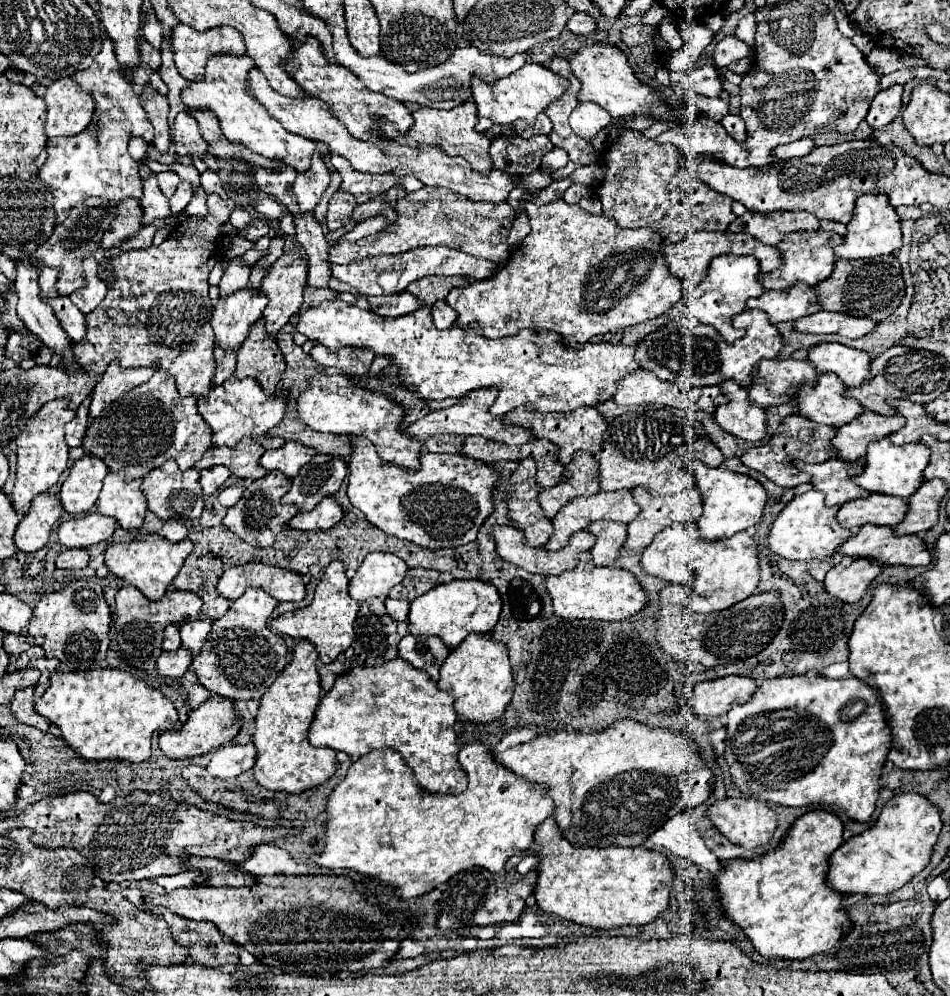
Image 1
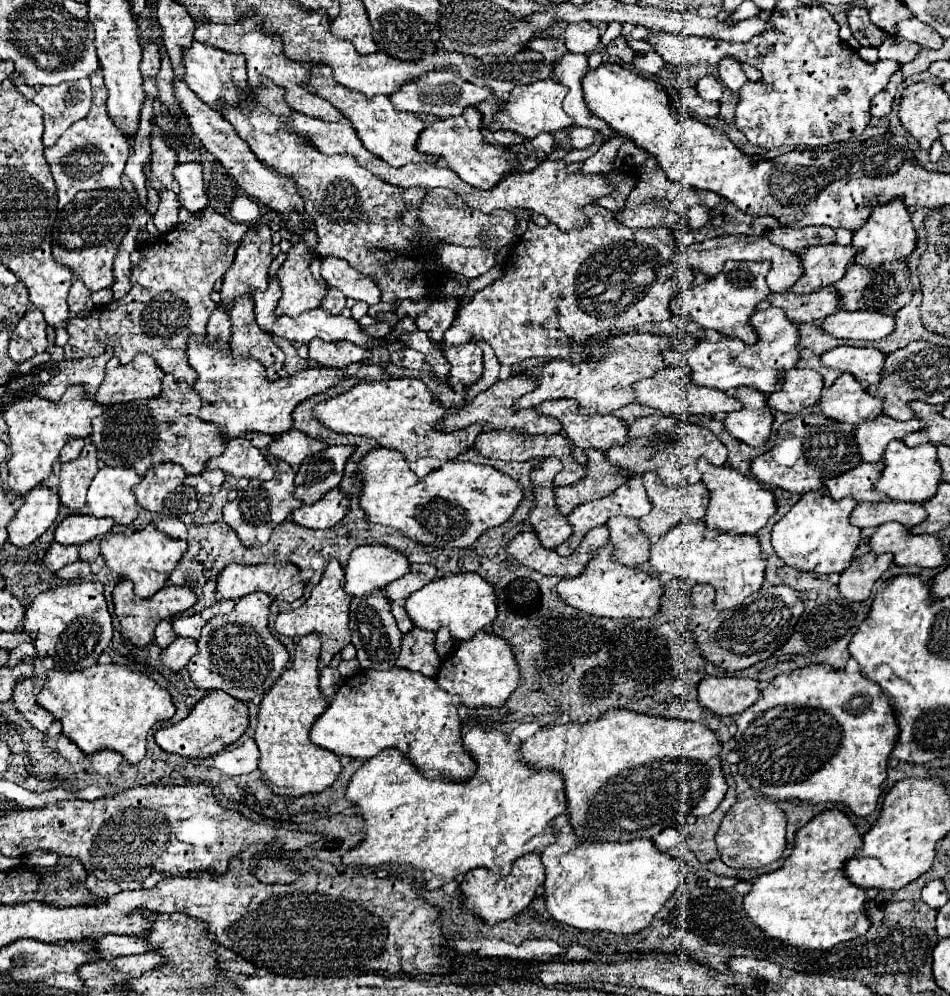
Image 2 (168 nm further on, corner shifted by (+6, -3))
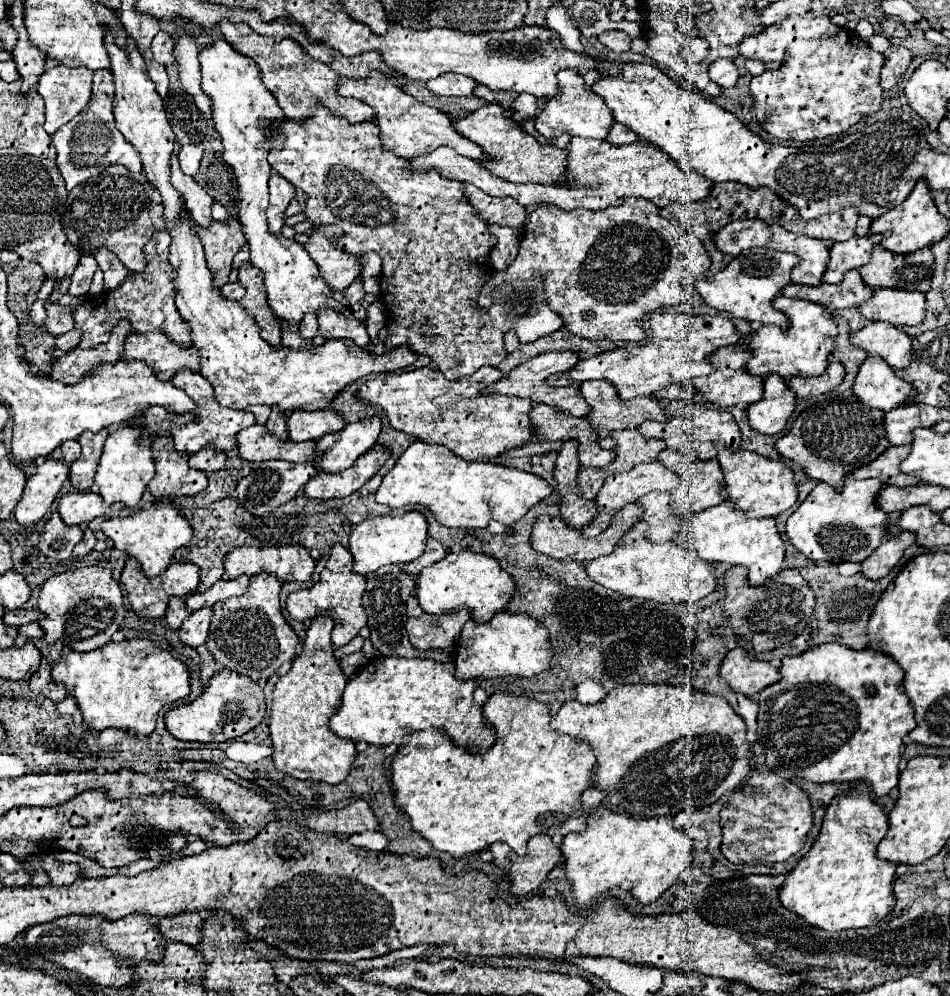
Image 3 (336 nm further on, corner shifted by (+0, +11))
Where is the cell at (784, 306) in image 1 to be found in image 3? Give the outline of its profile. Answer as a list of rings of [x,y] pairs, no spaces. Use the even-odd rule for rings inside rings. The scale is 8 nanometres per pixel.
[[[856,270],[846,272],[844,280],[840,284],[820,284],[820,286],[800,286],[800,284],[788,284],[782,288],[782,296],[788,298],[802,298],[816,304],[822,304],[826,310],[840,310],[840,308],[852,308],[862,304],[866,298],[870,298],[870,288],[862,284]]]

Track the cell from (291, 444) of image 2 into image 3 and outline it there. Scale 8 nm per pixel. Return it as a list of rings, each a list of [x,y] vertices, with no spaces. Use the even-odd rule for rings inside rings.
[[[314,410],[314,412],[292,412],[286,420],[286,430],[290,440],[306,442],[318,440],[328,432],[340,432],[344,428],[342,418],[332,410]]]

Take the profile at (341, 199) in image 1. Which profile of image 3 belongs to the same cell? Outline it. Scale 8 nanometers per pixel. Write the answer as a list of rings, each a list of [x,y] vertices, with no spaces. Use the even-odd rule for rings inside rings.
[[[316,104],[316,114],[310,116],[308,120],[304,122],[298,122],[298,120],[292,120],[292,118],[284,118],[280,122],[274,122],[270,128],[270,144],[272,144],[272,150],[268,154],[268,162],[272,166],[272,170],[280,176],[284,176],[296,190],[302,190],[310,196],[316,196],[316,206],[308,206],[304,212],[306,212],[306,220],[314,226],[320,226],[320,224],[334,224],[342,230],[342,236],[334,242],[340,250],[344,252],[352,252],[352,254],[362,254],[366,250],[374,250],[380,254],[382,258],[382,278],[380,279],[380,300],[384,302],[386,310],[388,310],[388,338],[386,338],[386,346],[392,350],[392,348],[398,348],[398,346],[408,346],[410,350],[418,352],[418,354],[426,354],[430,356],[436,364],[438,364],[438,370],[448,378],[448,380],[462,380],[464,376],[470,376],[472,372],[478,372],[482,366],[498,366],[504,356],[506,356],[506,350],[504,350],[504,332],[514,328],[520,342],[532,342],[532,340],[538,340],[540,336],[546,336],[546,334],[552,334],[556,332],[560,326],[562,326],[562,318],[552,312],[542,296],[542,286],[538,282],[532,284],[532,290],[530,288],[508,288],[508,292],[502,292],[498,296],[506,296],[508,300],[494,300],[492,308],[490,310],[484,310],[478,306],[476,302],[476,296],[480,294],[480,288],[488,282],[488,278],[492,276],[492,268],[490,264],[486,264],[486,252],[490,252],[490,244],[494,244],[494,240],[490,240],[490,234],[486,234],[486,228],[488,224],[484,220],[478,218],[478,214],[470,208],[470,204],[466,204],[466,196],[462,192],[462,184],[456,182],[456,180],[450,180],[450,178],[442,178],[438,172],[410,172],[406,166],[406,160],[404,158],[398,158],[394,156],[392,152],[384,150],[382,142],[380,142],[380,132],[378,132],[378,126],[374,122],[364,122],[364,124],[350,124],[346,120],[342,120],[340,116],[332,114],[326,106],[322,104]],[[322,202],[322,206],[319,204]],[[312,214],[320,214],[320,218],[312,218]],[[512,294],[512,298],[510,298]],[[436,344],[436,346],[434,346]]]

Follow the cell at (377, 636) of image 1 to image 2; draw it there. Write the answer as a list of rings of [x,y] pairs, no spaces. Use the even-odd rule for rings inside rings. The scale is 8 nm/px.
[[[384,588],[372,590],[372,594],[356,596],[350,604],[350,630],[352,630],[352,644],[358,650],[358,660],[364,670],[390,670],[396,666],[400,654],[402,632],[396,626],[396,620],[390,612],[390,600],[384,594]]]

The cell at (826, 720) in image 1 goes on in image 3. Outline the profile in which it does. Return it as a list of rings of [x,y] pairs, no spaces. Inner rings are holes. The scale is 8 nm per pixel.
[[[824,644],[824,646],[818,646],[818,648],[810,648],[794,658],[786,658],[782,660],[782,666],[780,666],[780,674],[782,678],[764,688],[760,694],[758,694],[758,742],[764,746],[764,754],[766,754],[766,766],[786,778],[800,778],[800,780],[808,780],[808,782],[816,782],[816,784],[824,784],[824,782],[854,782],[854,780],[862,780],[862,782],[868,782],[868,786],[872,788],[872,792],[882,798],[886,796],[892,788],[898,786],[898,762],[900,762],[900,748],[902,748],[902,738],[916,726],[914,722],[914,710],[908,702],[908,696],[902,688],[902,678],[904,678],[904,672],[902,668],[886,654],[882,652],[876,652],[876,650],[850,650],[850,648],[842,648],[840,644]]]

